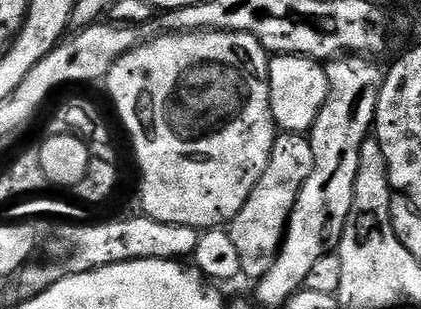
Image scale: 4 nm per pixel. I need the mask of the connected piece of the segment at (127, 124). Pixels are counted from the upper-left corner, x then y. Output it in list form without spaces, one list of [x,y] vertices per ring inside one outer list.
[[[218,31],[156,35],[117,59],[115,66],[107,72],[105,86],[107,85],[107,93],[111,96],[128,135],[131,136],[131,145],[135,148],[136,159],[139,160],[139,173],[143,176],[142,212],[146,216],[161,223],[181,223],[181,227],[193,227],[200,231],[230,226],[231,220],[241,211],[241,207],[245,207],[261,175],[265,175],[265,167],[269,163],[269,155],[273,151],[273,143],[277,136],[277,126],[269,103],[268,64],[267,50],[261,47],[261,43],[257,43],[257,39],[253,39],[253,35]]]

